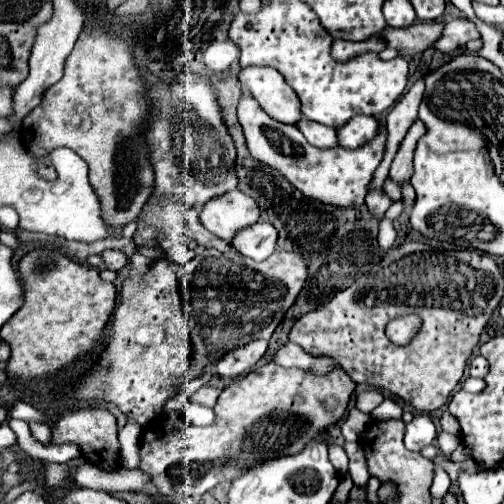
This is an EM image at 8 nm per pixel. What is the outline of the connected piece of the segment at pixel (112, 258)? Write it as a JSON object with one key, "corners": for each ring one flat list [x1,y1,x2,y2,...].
{"corners":[[106,250,106,252,102,252,102,258,104,258,106,268,108,270,116,270,116,272,128,264,126,254,120,252,120,250]]}

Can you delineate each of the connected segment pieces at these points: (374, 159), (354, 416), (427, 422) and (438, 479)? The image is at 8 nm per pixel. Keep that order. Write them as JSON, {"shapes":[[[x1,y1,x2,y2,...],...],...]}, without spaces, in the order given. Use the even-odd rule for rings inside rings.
{"shapes":[[[244,92,238,102,238,120,244,128,250,154,256,160,280,170,304,196,334,206,364,204,364,198,368,194,368,184,384,154,386,128,380,128,380,136,376,136,372,144,364,144,364,148,320,150,308,144,308,140,298,130,298,126,288,126,274,118,268,118,268,114,260,108,260,104,252,98,250,92]],[[352,408,352,410,348,412,348,416,346,416,346,420,342,422,342,434,344,434,344,438,356,442,356,440,364,434,364,428,366,428,370,422,372,422,370,414,360,412,358,408]],[[420,412,414,416,410,424,406,424,404,444,408,450,420,452,424,446,430,446,436,442,436,426,432,422,432,416,428,412]],[[434,468,434,484,430,488,432,496,434,498,440,498,440,496,444,496,444,492,448,492,448,488,450,488,448,474,442,468]]]}

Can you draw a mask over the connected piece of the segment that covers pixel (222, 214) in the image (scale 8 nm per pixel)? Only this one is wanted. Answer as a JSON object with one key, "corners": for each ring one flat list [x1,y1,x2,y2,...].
{"corners":[[232,190,204,204,200,222,218,238,232,240,242,228,256,224,260,218,258,204,244,192]]}

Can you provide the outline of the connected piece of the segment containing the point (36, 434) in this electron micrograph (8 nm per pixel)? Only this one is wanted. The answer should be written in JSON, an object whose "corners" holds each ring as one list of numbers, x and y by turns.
{"corners":[[31,422,29,423,30,430,33,437,42,442,43,444,48,444,51,441,51,428,48,424]]}

